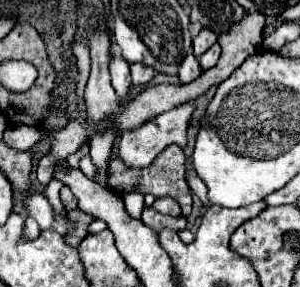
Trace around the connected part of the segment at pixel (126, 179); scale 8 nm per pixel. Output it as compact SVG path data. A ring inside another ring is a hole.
M168 145L148 167L144 169L136 169L136 167L128 167L122 163L120 157L112 159L110 163L110 177L108 177L108 185L112 187L114 193L118 195L126 195L134 189L138 189L140 193L152 193L154 197L172 197L180 203L182 207L182 215L188 217L190 211L192 211L192 195L190 195L190 187L186 183L186 155L180 147L176 145Z

